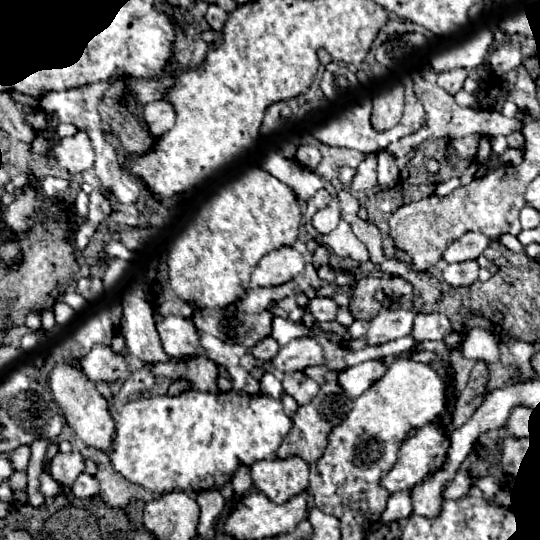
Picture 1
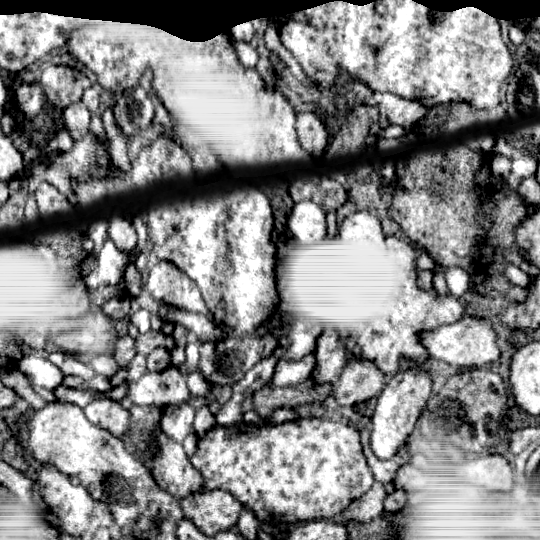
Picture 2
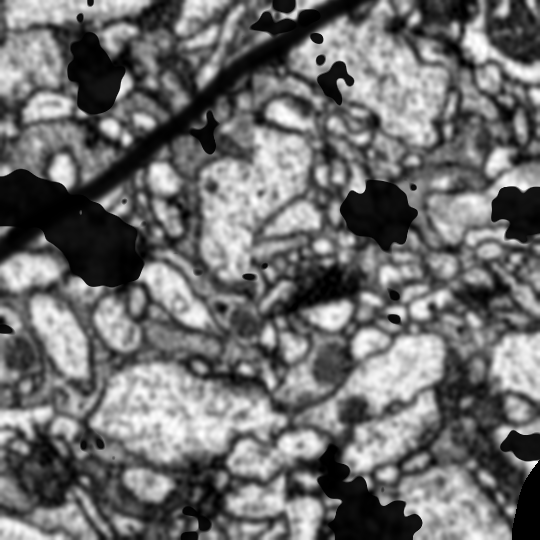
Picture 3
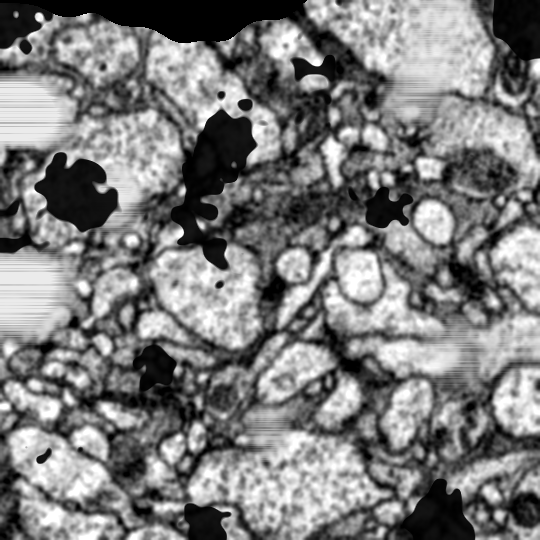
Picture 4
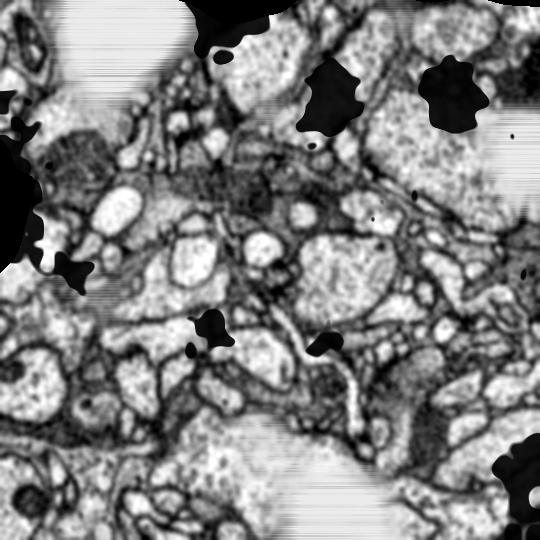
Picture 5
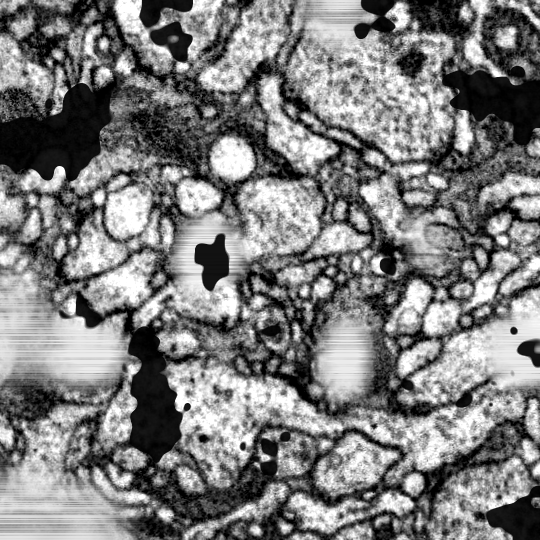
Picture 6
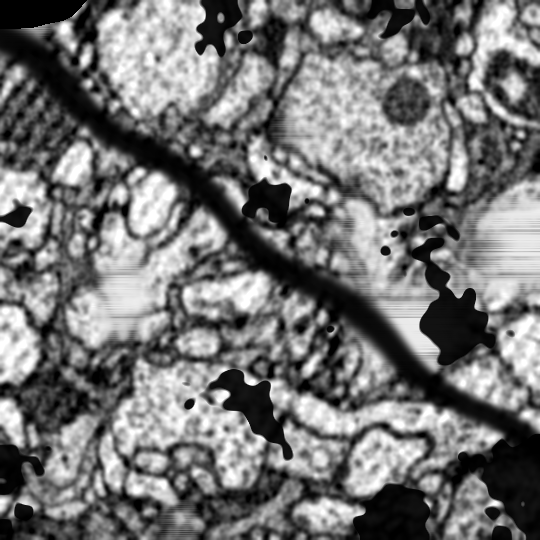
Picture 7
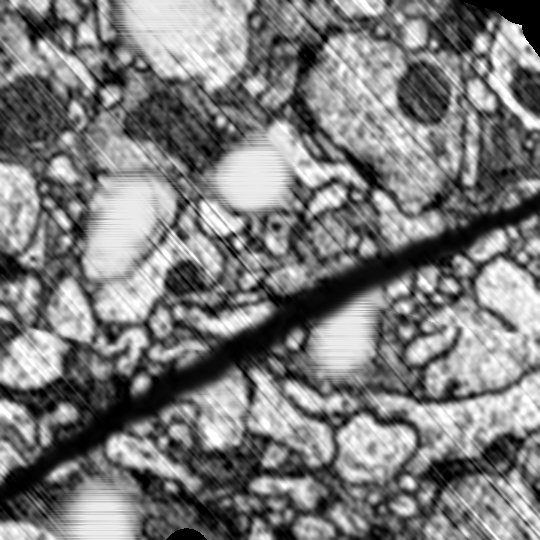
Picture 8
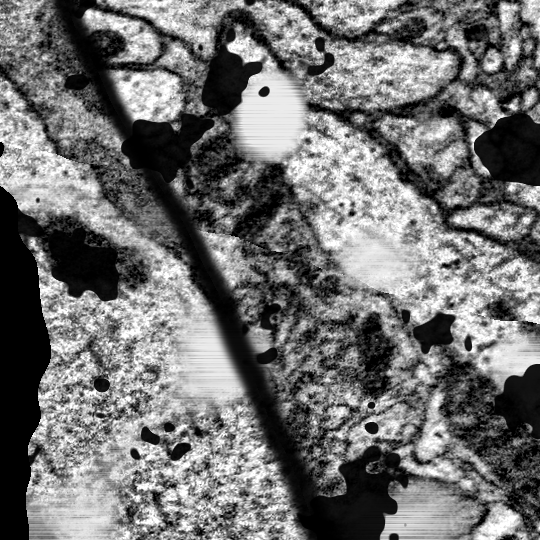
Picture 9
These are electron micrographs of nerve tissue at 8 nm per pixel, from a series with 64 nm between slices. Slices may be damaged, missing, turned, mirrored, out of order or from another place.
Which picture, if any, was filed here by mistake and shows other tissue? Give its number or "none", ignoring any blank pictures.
9

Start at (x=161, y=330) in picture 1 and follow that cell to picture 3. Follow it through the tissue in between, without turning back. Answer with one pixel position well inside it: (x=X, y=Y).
(x=158, y=314)

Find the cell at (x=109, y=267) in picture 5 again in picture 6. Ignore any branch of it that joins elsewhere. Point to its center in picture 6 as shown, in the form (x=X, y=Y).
(x=47, y=205)

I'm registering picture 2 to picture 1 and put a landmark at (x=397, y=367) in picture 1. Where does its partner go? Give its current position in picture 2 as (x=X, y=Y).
(x=78, y=411)

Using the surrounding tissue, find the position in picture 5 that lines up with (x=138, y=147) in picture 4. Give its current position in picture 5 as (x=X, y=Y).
(x=410, y=131)

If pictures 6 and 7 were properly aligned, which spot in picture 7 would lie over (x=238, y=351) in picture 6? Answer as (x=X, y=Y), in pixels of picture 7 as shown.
(x=254, y=354)

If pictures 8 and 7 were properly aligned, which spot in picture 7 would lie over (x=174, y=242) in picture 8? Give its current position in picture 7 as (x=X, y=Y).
(x=191, y=220)

